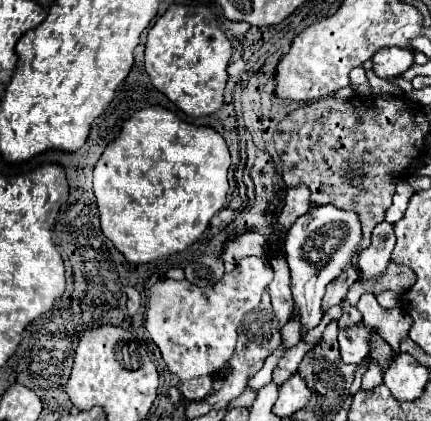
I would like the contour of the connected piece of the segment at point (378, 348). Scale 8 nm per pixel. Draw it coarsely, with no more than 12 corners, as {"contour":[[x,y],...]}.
{"contour":[[379,334],[370,340],[369,356],[385,372],[393,361],[390,345]]}

